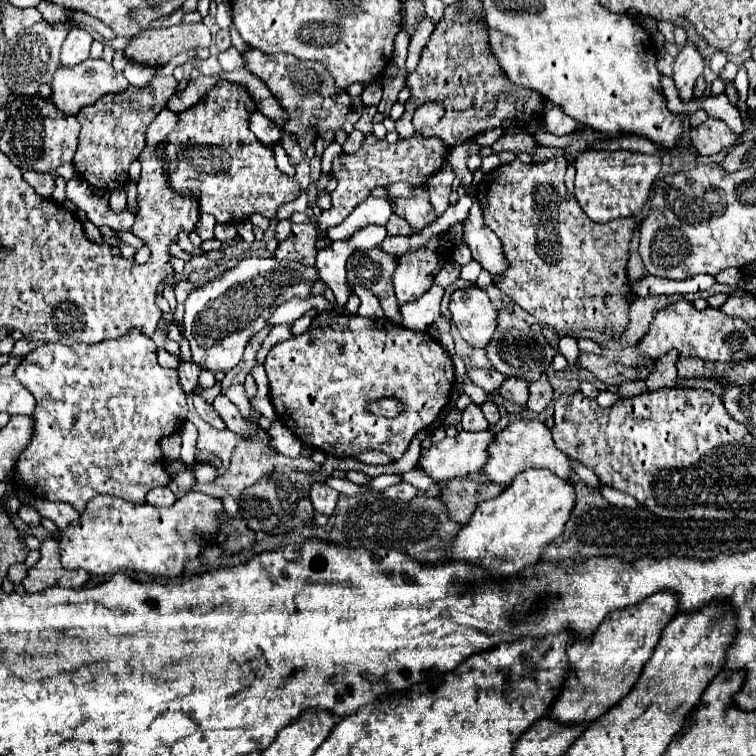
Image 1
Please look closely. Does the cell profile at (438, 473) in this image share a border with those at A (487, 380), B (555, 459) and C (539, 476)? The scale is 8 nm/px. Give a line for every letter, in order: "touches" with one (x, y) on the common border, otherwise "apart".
A: apart
B: touches (487, 453)
C: apart

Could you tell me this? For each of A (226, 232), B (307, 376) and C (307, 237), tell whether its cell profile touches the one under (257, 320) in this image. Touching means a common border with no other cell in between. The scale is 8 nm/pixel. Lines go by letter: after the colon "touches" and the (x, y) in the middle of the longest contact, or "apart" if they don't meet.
A: apart
B: apart
C: touches (294, 261)

